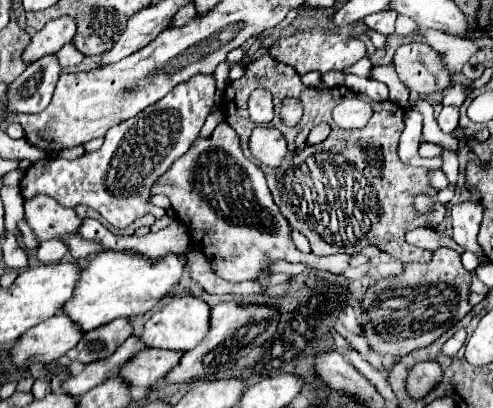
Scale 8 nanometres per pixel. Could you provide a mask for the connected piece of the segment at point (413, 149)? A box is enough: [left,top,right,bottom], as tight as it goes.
[398,109,440,167]

